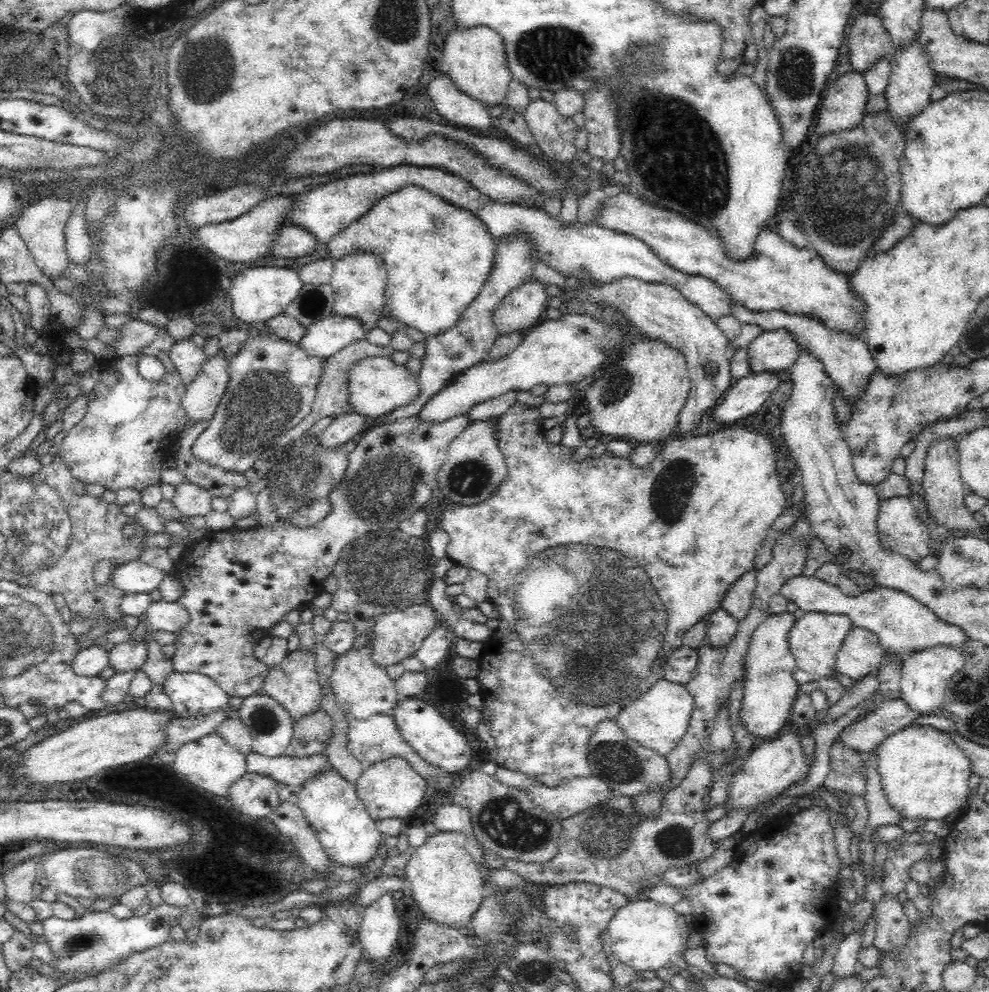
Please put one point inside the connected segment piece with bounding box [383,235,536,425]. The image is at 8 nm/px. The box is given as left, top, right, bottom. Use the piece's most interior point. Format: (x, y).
(469, 341)

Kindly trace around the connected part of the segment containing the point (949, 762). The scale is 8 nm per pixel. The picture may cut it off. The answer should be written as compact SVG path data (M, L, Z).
M911 724L885 738L875 753L888 803L910 820L948 817L966 801L971 762L947 732L928 724Z

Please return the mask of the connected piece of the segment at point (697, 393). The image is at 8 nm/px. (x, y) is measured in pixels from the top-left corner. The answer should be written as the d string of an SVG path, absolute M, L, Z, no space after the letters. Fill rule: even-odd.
M624 277L596 288L580 286L578 294L582 300L608 302L608 305L620 310L626 321L640 334L648 339L662 341L685 356L690 377L690 392L686 404L680 411L677 426L683 436L696 436L693 432L700 426L702 416L706 416L708 410L712 411L720 404L720 400L734 382L730 357L726 352L728 341L716 322L698 306L688 302L678 289L670 285L646 283L636 277Z

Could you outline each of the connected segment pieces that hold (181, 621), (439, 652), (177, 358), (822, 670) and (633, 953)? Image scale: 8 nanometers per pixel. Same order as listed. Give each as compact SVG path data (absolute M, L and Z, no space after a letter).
M154 602L145 613L148 636L146 636L144 642L152 641L150 634L154 632L154 629L175 633L184 625L187 625L191 619L189 612L179 602Z
M439 624L420 644L416 657L426 669L434 669L450 653L451 639L447 636L445 625Z
M192 338L178 340L174 345L170 352L170 360L180 377L182 376L184 384L190 384L204 366L207 356Z
M805 612L805 615L795 620L794 626L788 630L788 647L795 657L794 678L798 686L808 684L822 676L836 674L837 655L843 643L843 638L851 630L853 624L848 615L826 613L826 612Z
M649 898L630 899L607 924L612 940L612 952L622 964L626 964L639 973L645 970L658 970L667 967L670 959L682 950L685 941L682 936L685 928L673 907L658 903Z

